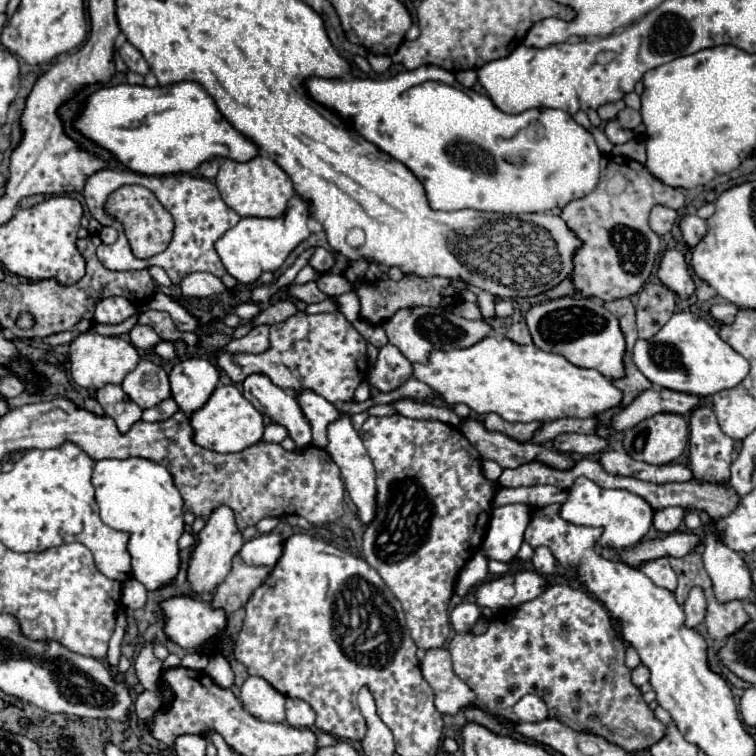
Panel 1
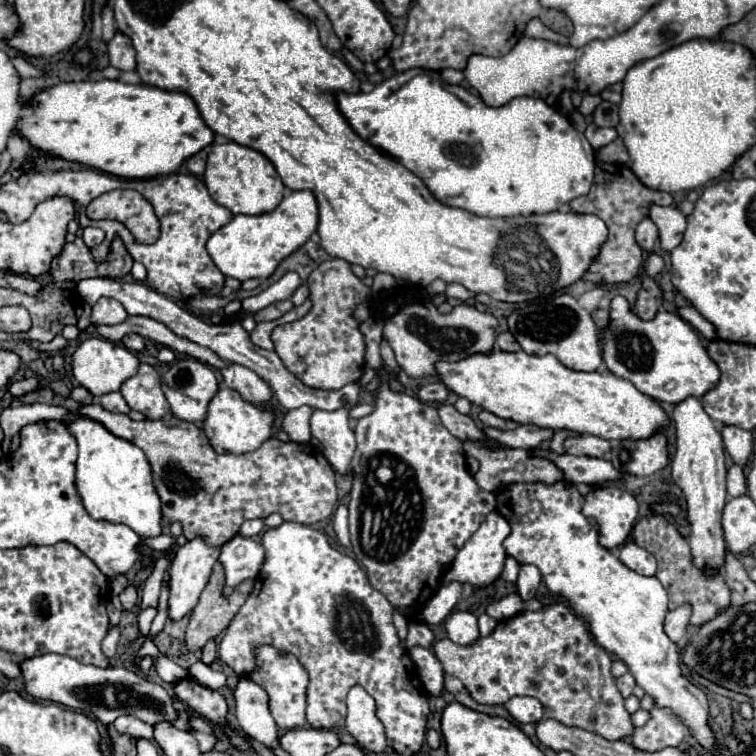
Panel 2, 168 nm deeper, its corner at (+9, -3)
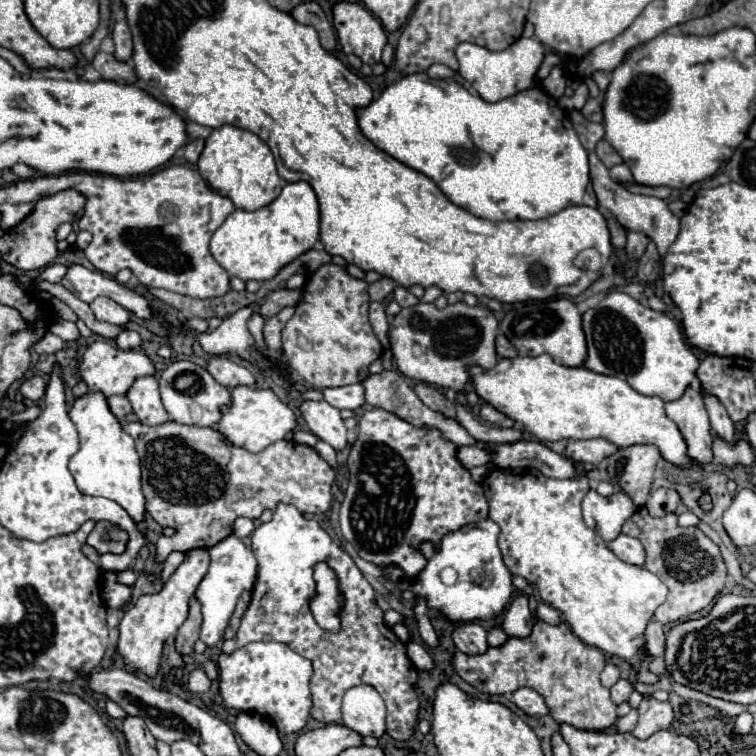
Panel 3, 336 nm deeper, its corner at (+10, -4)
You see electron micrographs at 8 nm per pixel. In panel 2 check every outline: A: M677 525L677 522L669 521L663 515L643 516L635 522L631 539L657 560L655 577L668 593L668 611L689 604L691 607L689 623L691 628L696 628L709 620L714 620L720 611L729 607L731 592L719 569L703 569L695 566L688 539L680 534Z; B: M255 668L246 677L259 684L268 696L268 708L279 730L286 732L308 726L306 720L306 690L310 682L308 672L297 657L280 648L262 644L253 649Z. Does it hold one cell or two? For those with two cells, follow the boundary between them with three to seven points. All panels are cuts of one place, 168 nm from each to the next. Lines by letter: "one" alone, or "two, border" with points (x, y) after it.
A: one
B: one

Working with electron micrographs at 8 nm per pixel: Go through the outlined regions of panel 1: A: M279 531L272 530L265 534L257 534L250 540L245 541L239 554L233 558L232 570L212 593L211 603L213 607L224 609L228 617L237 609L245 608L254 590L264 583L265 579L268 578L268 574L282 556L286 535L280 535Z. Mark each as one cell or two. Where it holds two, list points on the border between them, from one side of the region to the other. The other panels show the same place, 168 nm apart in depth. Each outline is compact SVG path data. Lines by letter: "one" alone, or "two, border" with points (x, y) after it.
A: two, border (239, 554), (248, 564), (264, 564), (271, 568)

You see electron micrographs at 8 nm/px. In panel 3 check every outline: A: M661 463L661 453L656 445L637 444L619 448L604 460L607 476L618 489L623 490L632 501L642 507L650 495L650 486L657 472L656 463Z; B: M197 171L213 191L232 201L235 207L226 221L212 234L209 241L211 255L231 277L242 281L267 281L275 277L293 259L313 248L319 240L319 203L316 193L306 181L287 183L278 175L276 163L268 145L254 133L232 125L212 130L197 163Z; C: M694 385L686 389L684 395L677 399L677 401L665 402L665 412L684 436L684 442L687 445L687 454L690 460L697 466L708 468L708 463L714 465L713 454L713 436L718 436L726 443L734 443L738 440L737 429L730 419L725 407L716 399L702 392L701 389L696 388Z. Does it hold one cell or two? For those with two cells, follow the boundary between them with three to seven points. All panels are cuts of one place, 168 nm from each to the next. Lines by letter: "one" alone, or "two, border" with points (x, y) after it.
A: one
B: two, border (287, 183), (268, 204), (255, 210), (235, 209)
C: two, border (704, 393), (702, 395), (703, 402), (707, 411), (709, 426), (714, 434)

